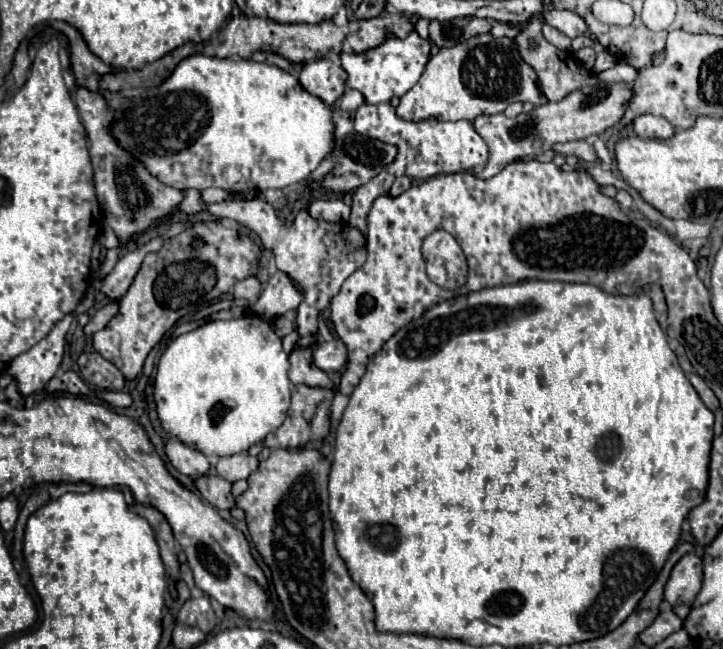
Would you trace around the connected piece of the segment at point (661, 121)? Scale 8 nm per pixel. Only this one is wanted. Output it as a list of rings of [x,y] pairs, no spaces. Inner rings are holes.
[[[654,114],[638,116],[632,128],[640,138],[670,138],[674,134],[672,124],[666,118],[654,116]]]

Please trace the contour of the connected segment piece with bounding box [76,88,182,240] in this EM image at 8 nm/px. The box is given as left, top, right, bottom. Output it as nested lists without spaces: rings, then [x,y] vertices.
[[[86,88],[76,90],[76,106],[82,116],[84,128],[90,136],[90,158],[94,168],[94,184],[96,196],[104,214],[104,222],[116,232],[120,240],[128,240],[132,234],[146,230],[154,220],[168,214],[182,200],[182,190],[170,188],[156,180],[138,160],[134,160],[126,150],[122,150],[114,138],[108,134],[108,126],[112,124],[112,112],[106,108],[106,100],[88,92]]]

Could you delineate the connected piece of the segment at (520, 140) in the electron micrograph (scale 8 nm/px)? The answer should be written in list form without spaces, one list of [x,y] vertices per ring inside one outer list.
[[[598,82],[598,86],[580,88],[560,102],[546,102],[534,108],[530,114],[520,114],[516,118],[506,118],[504,114],[478,116],[474,120],[474,130],[482,136],[482,140],[486,140],[490,148],[490,160],[476,176],[482,180],[488,180],[494,174],[498,174],[502,168],[506,168],[506,164],[510,164],[514,158],[542,154],[558,142],[580,140],[594,134],[602,134],[604,130],[608,130],[610,126],[622,120],[632,96],[634,96],[634,90],[630,84],[604,86],[604,82]]]

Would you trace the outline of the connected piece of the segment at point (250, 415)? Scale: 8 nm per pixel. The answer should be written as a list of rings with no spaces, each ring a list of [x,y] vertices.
[[[260,316],[210,321],[182,334],[164,350],[154,378],[154,402],[162,428],[206,456],[246,452],[286,418],[288,368],[282,340]]]

